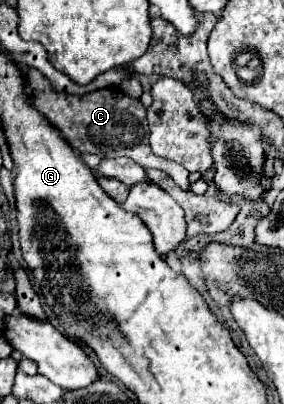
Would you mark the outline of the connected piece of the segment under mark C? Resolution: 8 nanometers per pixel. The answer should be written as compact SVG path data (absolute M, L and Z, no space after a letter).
M30 70L30 88L34 90L34 108L44 114L52 126L66 138L66 142L78 152L90 152L98 154L102 158L116 158L116 156L128 156L142 168L158 168L166 172L182 190L190 190L188 182L188 170L172 160L164 160L160 156L154 156L148 144L148 122L146 122L146 108L140 104L140 100L126 96L120 88L104 88L98 92L90 92L84 96L70 96L56 92L50 82L38 72Z

